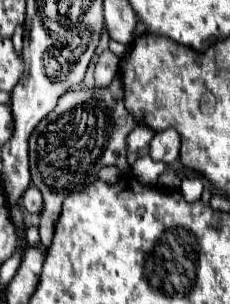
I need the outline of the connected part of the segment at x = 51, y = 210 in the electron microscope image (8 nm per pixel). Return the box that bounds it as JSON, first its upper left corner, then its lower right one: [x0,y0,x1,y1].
[29,76,135,248]

